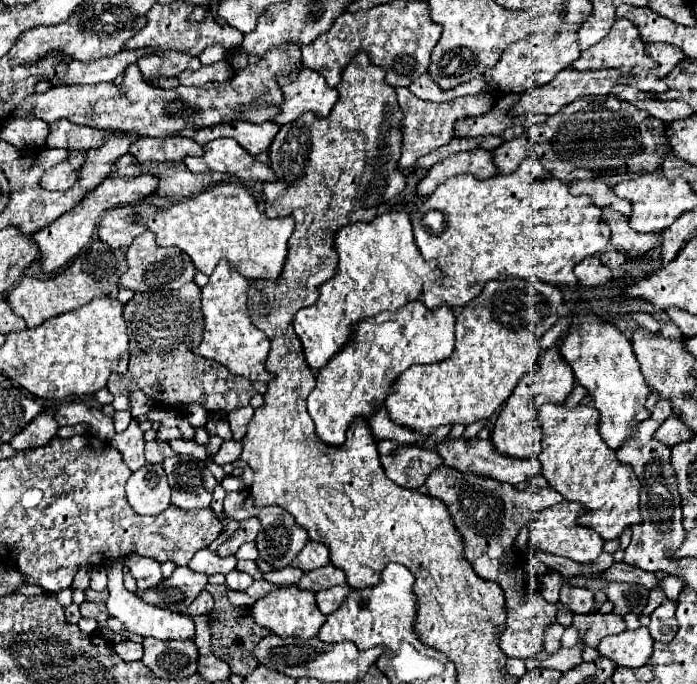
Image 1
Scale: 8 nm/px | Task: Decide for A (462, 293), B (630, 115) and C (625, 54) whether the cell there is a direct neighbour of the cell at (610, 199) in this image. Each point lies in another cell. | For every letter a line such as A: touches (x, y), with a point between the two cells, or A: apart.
A: touches (585, 195)
B: touches (583, 179)
C: apart

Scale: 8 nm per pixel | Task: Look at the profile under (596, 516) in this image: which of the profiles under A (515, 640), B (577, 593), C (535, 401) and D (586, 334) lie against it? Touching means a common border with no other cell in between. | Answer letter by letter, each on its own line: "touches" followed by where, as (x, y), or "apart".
A: touches (556, 490)
B: apart
C: touches (541, 422)
D: touches (598, 430)

